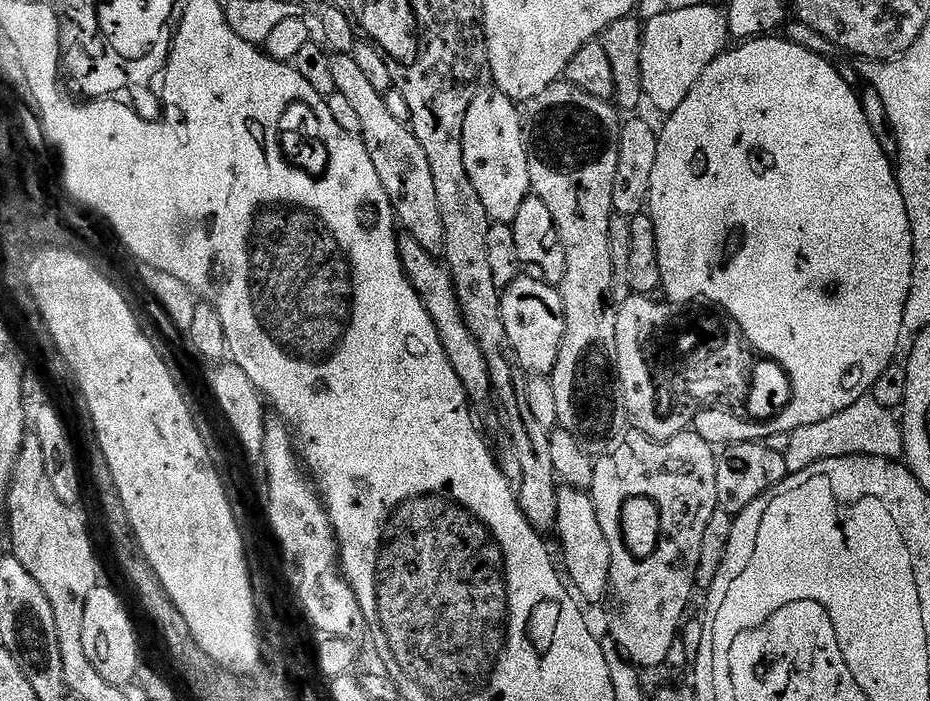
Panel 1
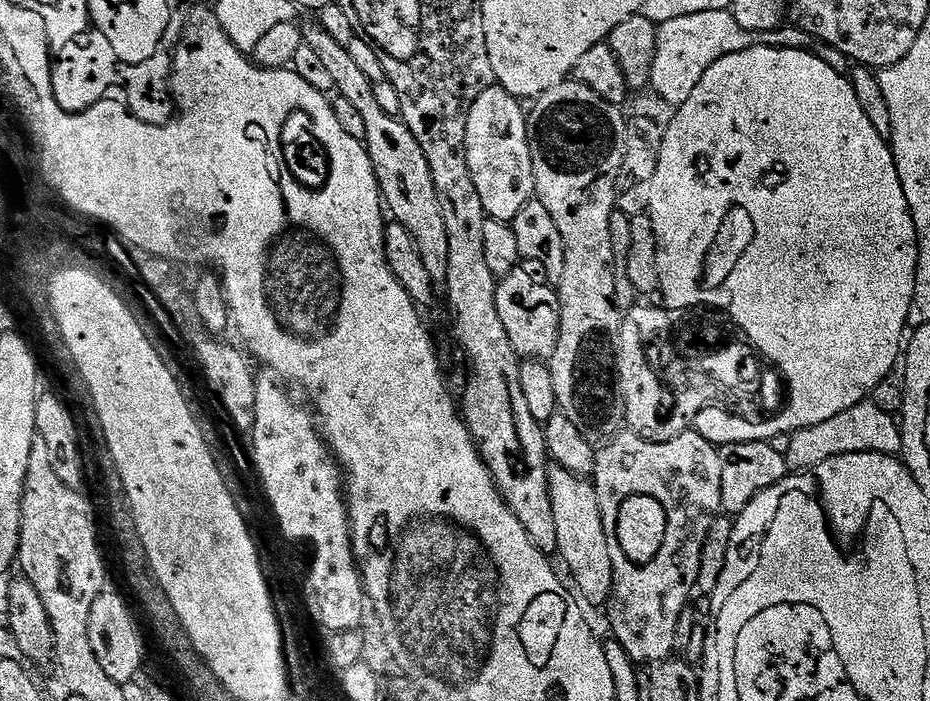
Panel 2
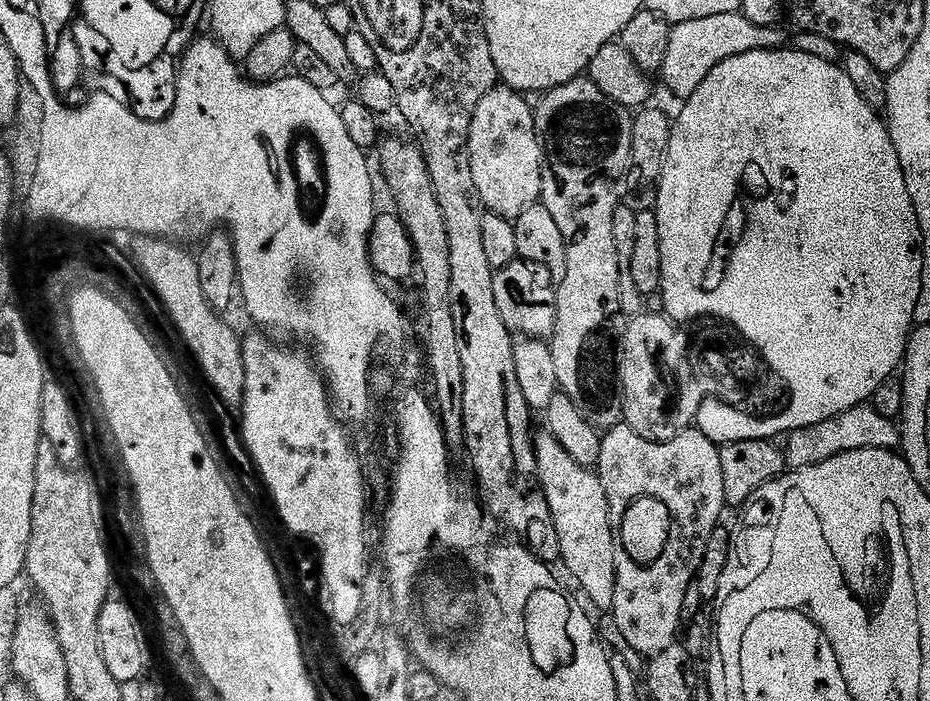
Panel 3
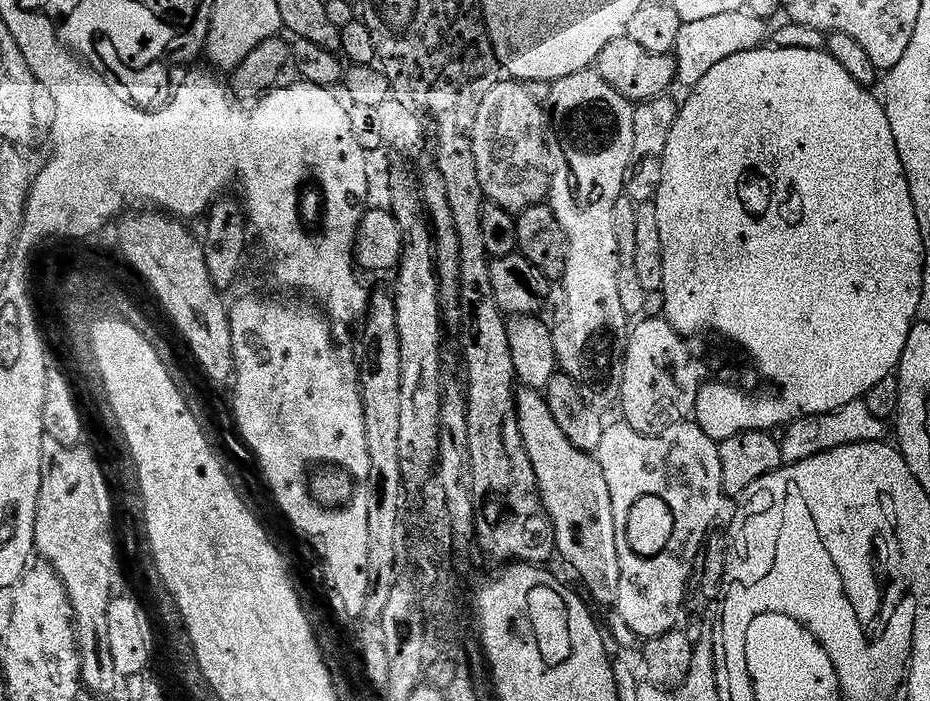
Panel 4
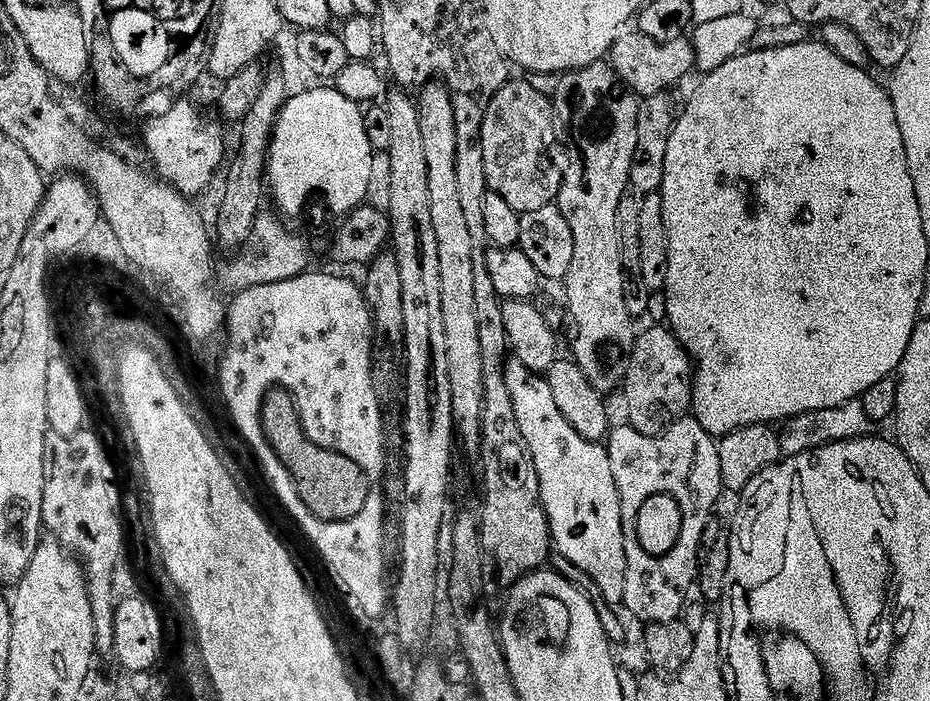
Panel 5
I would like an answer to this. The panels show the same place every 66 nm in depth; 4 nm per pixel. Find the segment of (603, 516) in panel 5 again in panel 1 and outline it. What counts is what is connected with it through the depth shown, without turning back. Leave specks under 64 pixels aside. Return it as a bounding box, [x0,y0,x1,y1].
[555,486,610,605]

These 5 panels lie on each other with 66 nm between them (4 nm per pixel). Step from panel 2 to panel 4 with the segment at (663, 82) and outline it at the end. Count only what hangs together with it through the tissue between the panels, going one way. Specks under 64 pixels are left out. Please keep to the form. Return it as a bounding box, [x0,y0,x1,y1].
[674,10,770,90]

